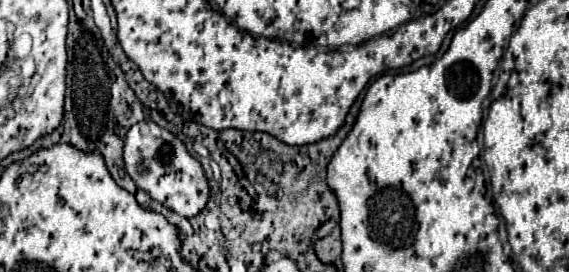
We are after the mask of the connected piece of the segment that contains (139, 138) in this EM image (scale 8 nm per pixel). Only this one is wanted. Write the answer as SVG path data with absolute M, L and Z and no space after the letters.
M142 120L134 124L124 142L124 164L134 184L146 190L154 200L180 216L196 216L208 202L208 180L200 162L188 154L182 140L154 122Z

